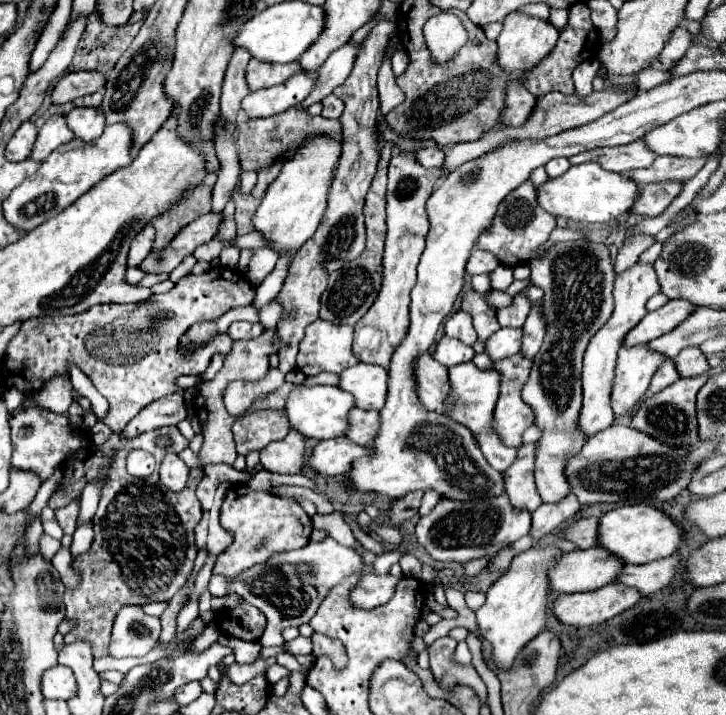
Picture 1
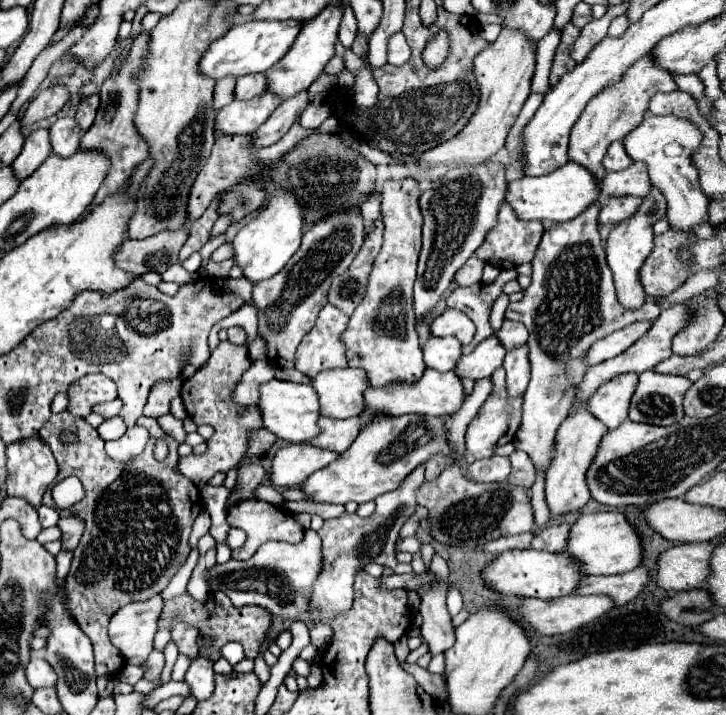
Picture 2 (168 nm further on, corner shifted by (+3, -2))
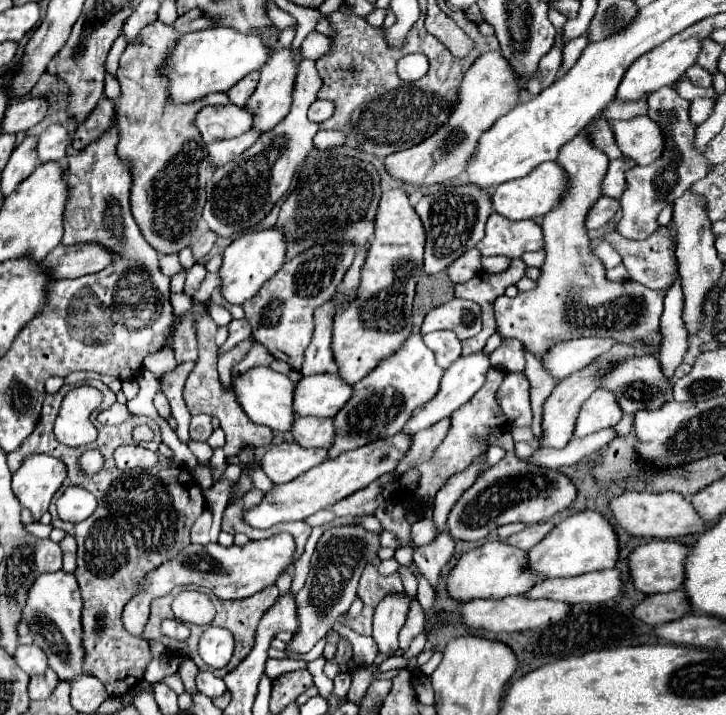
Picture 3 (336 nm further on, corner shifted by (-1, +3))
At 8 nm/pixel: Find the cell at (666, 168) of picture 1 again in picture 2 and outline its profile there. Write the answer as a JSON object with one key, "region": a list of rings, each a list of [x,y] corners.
{"region":[[[633,162],[631,168],[619,170],[619,172],[609,172],[603,178],[605,194],[607,196],[647,196],[655,186],[649,178],[645,162]]]}

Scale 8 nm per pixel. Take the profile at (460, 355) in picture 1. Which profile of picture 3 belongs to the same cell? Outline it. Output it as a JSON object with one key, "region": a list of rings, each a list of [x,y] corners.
{"region":[[[433,331],[429,335],[423,335],[425,345],[435,353],[437,365],[447,369],[455,359],[461,355],[461,341],[453,331]]]}

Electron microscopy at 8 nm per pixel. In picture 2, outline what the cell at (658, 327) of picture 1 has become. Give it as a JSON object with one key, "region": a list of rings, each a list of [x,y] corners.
{"region":[[[641,320],[641,322],[633,322],[601,340],[597,340],[593,344],[593,348],[589,348],[587,352],[587,364],[593,366],[593,364],[599,364],[603,360],[609,360],[609,358],[615,358],[619,356],[621,352],[625,352],[631,344],[635,344],[649,328],[653,326],[651,320]]]}

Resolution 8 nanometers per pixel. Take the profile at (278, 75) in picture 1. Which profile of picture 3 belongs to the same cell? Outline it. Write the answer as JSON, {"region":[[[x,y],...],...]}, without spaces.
{"region":[[[253,71],[249,75],[245,75],[245,79],[241,79],[241,83],[235,83],[233,89],[229,89],[229,99],[233,105],[243,107],[245,99],[249,99],[249,95],[253,93],[253,87],[257,87],[257,75],[259,71]]]}

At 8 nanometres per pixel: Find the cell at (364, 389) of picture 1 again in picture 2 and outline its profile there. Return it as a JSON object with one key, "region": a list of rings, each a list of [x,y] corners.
{"region":[[[363,368],[325,370],[313,380],[313,386],[317,388],[323,416],[351,418],[361,416],[367,408],[365,390],[369,380]]]}

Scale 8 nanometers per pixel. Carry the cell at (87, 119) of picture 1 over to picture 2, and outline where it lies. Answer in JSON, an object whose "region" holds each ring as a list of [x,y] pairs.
{"region":[[[63,116],[59,118],[51,128],[51,148],[53,148],[53,154],[59,154],[63,158],[67,156],[73,156],[79,146],[81,146],[81,128],[77,124],[75,118],[69,118],[69,116]]]}

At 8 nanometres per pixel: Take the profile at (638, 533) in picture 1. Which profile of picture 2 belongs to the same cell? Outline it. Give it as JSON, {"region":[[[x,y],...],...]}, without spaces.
{"region":[[[621,512],[583,514],[573,524],[567,554],[581,562],[585,574],[621,574],[637,568],[643,562],[643,544],[635,528]]]}

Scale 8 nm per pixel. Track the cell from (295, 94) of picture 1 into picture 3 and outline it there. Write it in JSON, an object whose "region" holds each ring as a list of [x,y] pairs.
{"region":[[[233,103],[223,107],[205,105],[195,115],[193,123],[199,129],[203,141],[209,145],[221,139],[233,139],[249,131],[249,113],[243,107],[237,107]]]}

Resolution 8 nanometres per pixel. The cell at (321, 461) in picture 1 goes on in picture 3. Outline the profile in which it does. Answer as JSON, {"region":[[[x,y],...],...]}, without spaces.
{"region":[[[279,443],[273,445],[263,459],[259,461],[259,467],[265,471],[265,475],[275,483],[289,483],[301,473],[309,471],[311,467],[325,461],[327,449],[303,449],[297,447],[297,443]]]}

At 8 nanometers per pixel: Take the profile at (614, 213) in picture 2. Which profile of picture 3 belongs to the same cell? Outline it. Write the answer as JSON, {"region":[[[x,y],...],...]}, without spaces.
{"region":[[[599,197],[597,203],[589,209],[587,219],[585,219],[585,227],[587,229],[599,229],[605,223],[609,223],[609,219],[615,215],[615,211],[619,209],[619,201],[617,199],[605,199]]]}

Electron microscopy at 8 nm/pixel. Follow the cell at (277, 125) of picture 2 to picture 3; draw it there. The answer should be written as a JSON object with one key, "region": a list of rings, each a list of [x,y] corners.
{"region":[[[247,131],[235,139],[225,139],[209,145],[209,163],[217,169],[229,161],[233,161],[237,155],[241,155],[245,149],[249,149],[261,135],[257,131]]]}

